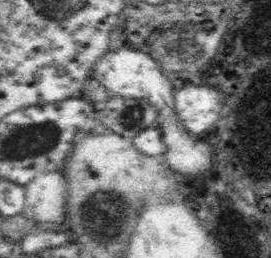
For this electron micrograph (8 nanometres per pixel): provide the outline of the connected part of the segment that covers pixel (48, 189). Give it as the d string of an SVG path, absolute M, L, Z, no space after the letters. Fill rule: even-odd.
M62 169L45 170L24 185L26 206L25 221L43 223L64 219L67 199L67 178Z

